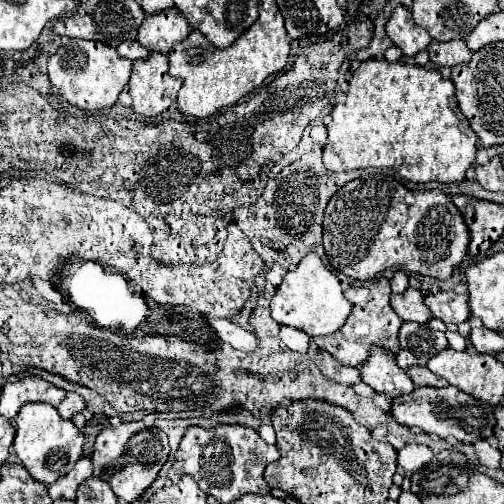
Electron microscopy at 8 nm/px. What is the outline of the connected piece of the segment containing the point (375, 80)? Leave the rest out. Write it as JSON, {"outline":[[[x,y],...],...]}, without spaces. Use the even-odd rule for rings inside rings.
{"outline":[[[386,59],[362,61],[348,81],[348,91],[338,91],[338,99],[326,117],[328,141],[322,149],[322,165],[334,173],[364,167],[388,167],[396,169],[404,179],[414,183],[460,183],[466,171],[474,165],[478,143],[466,117],[456,105],[454,91],[454,83],[444,79],[436,69],[390,63]]]}

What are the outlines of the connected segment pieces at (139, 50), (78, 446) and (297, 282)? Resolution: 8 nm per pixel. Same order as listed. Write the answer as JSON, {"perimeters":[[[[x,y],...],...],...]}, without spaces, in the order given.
{"perimeters":[[[[132,41],[132,43],[122,43],[118,47],[118,53],[126,59],[132,59],[132,61],[138,61],[138,59],[146,59],[150,55],[150,51],[146,47],[142,47],[138,41]]],[[[28,403],[18,413],[16,425],[18,425],[14,439],[16,455],[22,459],[28,473],[44,485],[54,483],[60,477],[68,475],[74,463],[82,457],[82,443],[84,443],[82,431],[72,421],[60,419],[56,407],[44,403]]],[[[308,253],[294,271],[288,271],[284,277],[284,283],[278,287],[270,311],[272,317],[280,325],[290,325],[296,329],[306,331],[310,337],[322,337],[322,335],[332,335],[338,331],[346,317],[350,315],[350,301],[342,293],[342,285],[338,277],[328,271],[322,263],[322,259],[316,253]]]]}

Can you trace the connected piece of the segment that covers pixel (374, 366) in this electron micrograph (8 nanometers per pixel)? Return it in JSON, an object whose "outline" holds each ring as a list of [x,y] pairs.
{"outline":[[[374,347],[374,351],[370,353],[370,359],[364,363],[360,373],[366,385],[370,385],[376,393],[382,393],[388,397],[406,395],[416,389],[412,379],[404,373],[404,369],[396,365],[394,353],[380,351],[380,347]]]}

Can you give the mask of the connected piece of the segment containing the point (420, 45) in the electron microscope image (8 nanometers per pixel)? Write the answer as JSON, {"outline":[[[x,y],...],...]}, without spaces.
{"outline":[[[398,5],[394,9],[394,13],[386,25],[386,33],[392,39],[392,43],[396,47],[400,47],[402,53],[408,57],[414,57],[416,53],[424,51],[432,41],[432,37],[428,35],[426,29],[412,23],[412,13],[404,5]]]}

